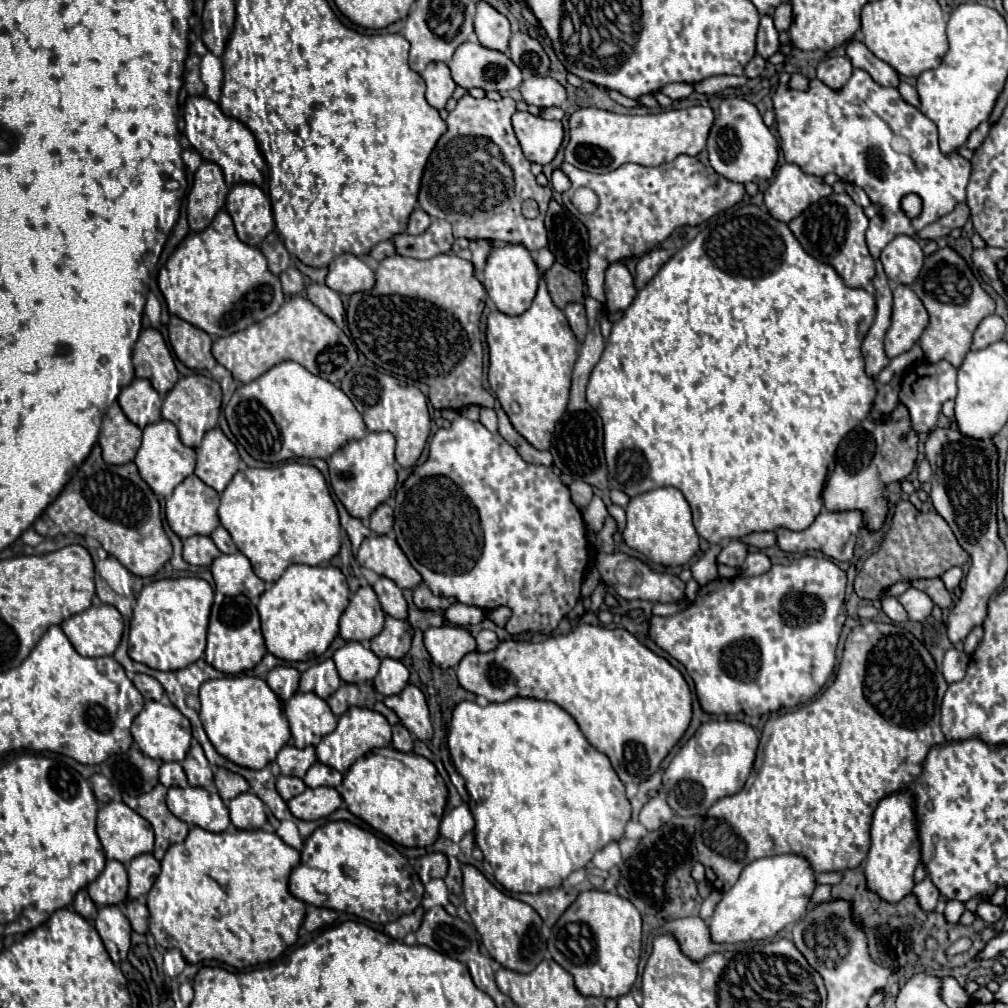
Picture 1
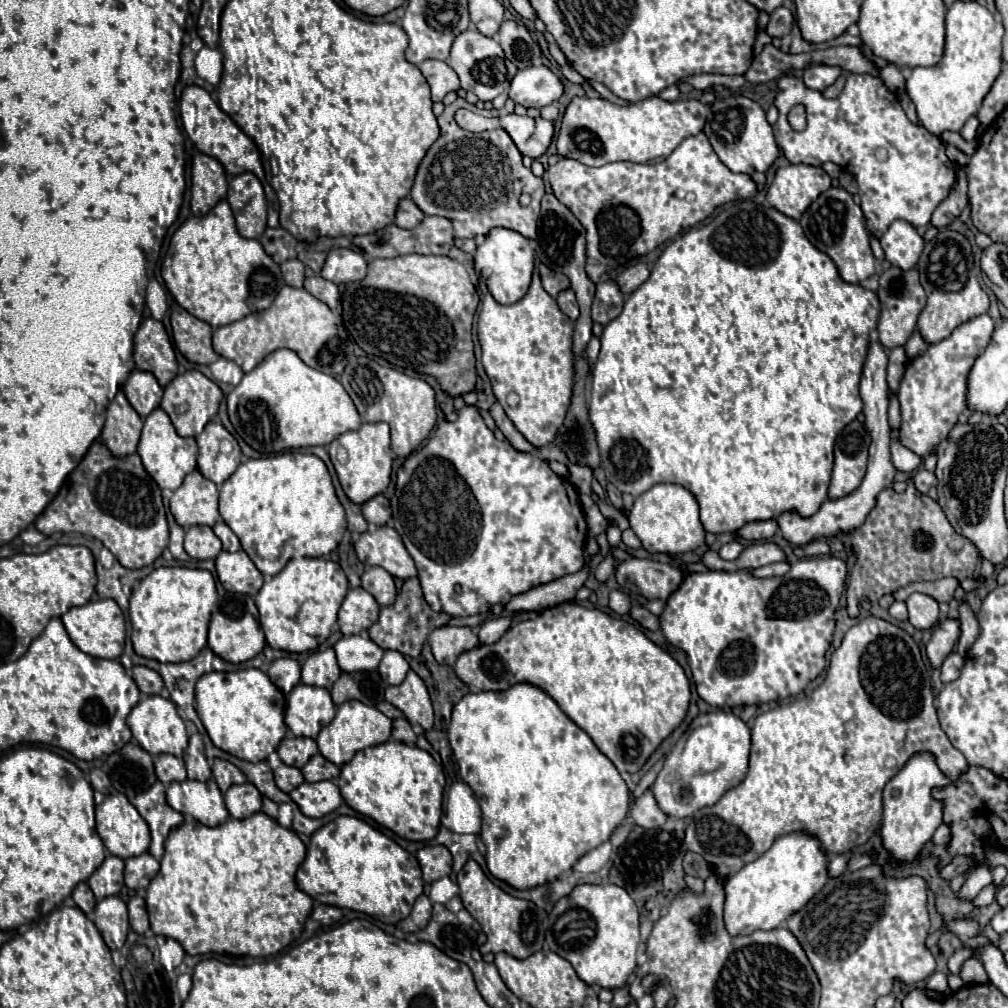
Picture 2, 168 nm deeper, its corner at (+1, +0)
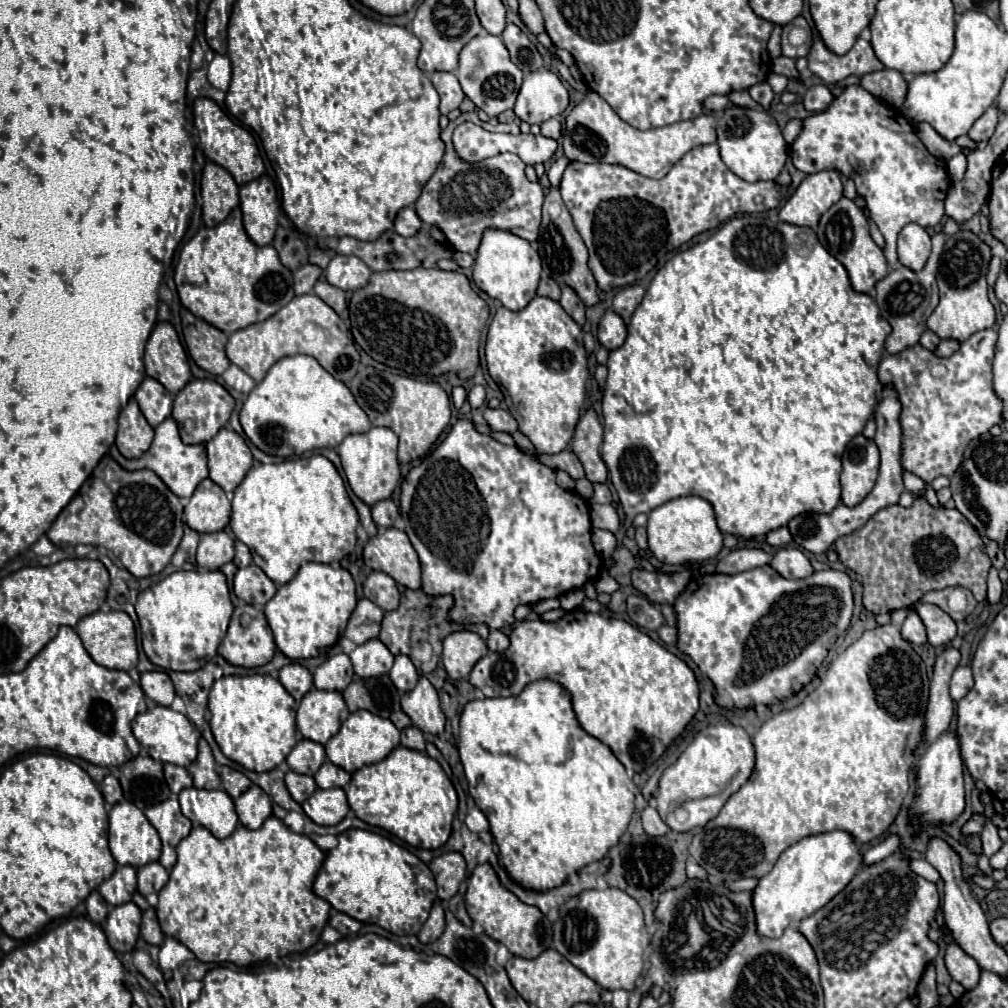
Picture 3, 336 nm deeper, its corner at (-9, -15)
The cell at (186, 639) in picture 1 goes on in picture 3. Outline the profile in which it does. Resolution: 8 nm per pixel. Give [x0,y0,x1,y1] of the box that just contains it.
[136,571,234,671]

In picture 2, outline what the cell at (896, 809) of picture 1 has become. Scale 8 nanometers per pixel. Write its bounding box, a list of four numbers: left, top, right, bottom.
[882,752,950,860]

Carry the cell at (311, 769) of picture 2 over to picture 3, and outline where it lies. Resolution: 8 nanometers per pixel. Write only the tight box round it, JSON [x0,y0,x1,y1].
[314,761,350,789]

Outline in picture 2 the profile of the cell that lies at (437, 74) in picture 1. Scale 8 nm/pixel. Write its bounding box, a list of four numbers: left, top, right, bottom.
[418,60,460,102]

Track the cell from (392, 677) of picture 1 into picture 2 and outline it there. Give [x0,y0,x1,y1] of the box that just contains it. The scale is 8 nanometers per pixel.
[378,650,410,684]

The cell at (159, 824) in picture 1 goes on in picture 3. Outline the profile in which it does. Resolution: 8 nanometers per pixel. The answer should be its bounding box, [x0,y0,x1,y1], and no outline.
[144,795,192,871]

